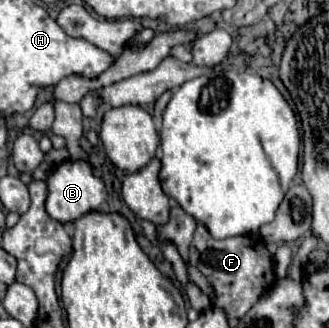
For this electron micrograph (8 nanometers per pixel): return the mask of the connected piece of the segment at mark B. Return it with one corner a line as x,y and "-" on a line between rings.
73,159
63,161
61,165
53,167
53,171
47,175
45,183
47,183
45,209
59,223
71,223
77,217
81,217
83,213
87,213
91,209
99,209
107,197
105,183
99,177
95,177
95,173
87,161
73,161

